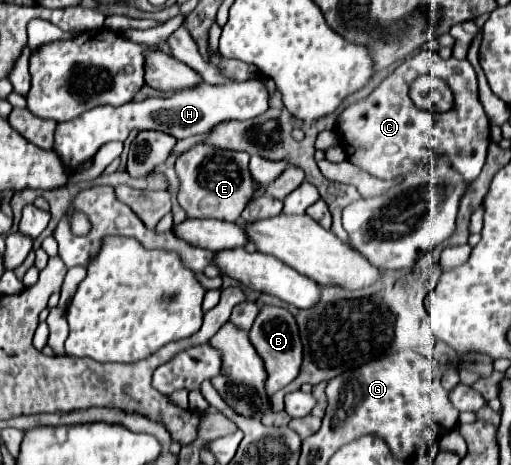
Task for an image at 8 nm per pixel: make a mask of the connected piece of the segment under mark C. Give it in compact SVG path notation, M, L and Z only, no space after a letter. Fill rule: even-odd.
M427 49L405 59L365 99L347 105L335 121L335 131L347 153L347 161L377 179L395 179L399 175L407 175L415 171L419 163L431 163L433 167L437 157L447 155L451 167L467 183L471 183L483 169L491 141L489 119L479 103L477 73L473 65L467 59L441 59L435 51ZM425 73L433 73L447 81L447 85L453 89L459 111L431 113L421 111L411 103L407 95L409 85Z

